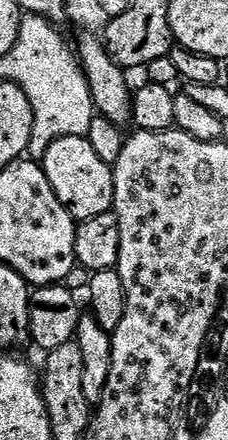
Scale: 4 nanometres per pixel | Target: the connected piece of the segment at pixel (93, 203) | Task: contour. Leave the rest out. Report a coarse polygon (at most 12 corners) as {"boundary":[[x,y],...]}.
{"boundary":[[62,136],[42,165],[77,223],[112,210],[112,167],[87,136]]}

